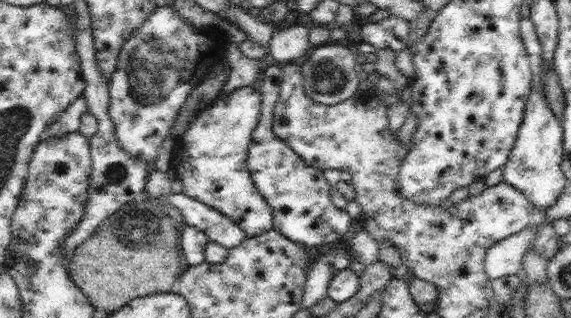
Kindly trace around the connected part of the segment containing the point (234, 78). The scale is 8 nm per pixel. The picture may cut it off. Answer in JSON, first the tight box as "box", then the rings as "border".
{"box":[221,42,263,94],"border":[[[230,42],[226,46],[226,57],[231,72],[221,94],[230,94],[234,90],[248,88],[261,78],[263,68],[260,68],[258,59],[246,58],[240,52],[238,44]]]}

